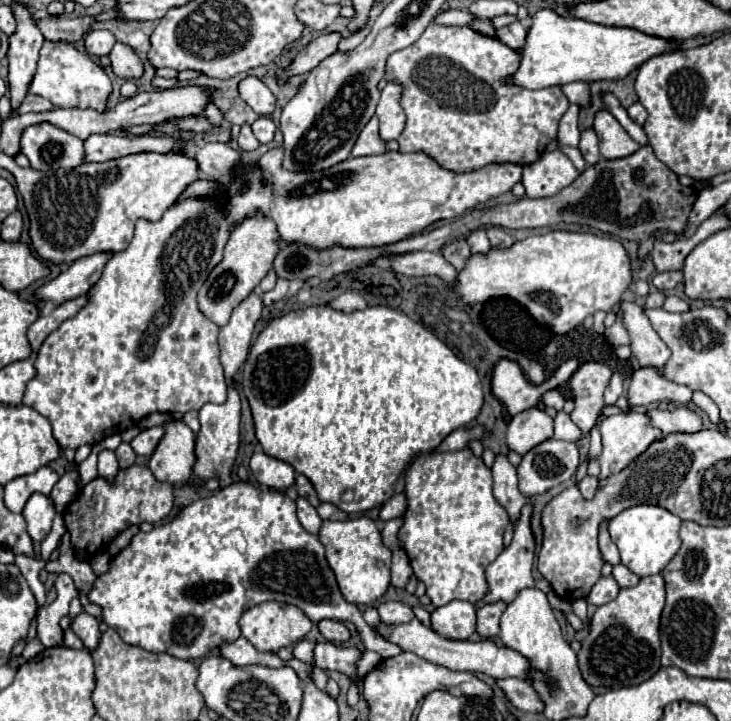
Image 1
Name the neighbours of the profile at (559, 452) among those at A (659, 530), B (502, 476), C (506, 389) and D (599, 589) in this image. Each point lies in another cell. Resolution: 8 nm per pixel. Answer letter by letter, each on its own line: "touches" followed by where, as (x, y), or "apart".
A: apart
B: touches (518, 486)
C: apart
D: apart

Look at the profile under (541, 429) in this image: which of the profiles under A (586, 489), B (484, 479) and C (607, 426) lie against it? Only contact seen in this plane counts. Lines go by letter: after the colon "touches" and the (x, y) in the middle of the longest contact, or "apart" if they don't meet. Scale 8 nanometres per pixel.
A: apart
B: apart
C: apart

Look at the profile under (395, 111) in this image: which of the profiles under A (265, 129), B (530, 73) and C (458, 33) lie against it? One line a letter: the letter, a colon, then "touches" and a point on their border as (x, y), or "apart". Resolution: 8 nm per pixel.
A: apart
B: apart
C: touches (400, 107)

